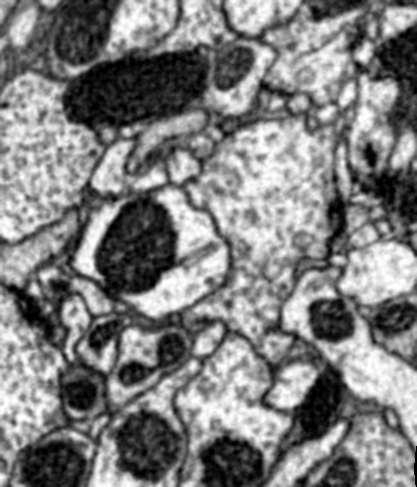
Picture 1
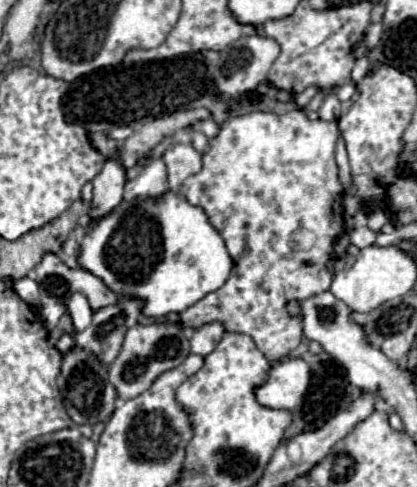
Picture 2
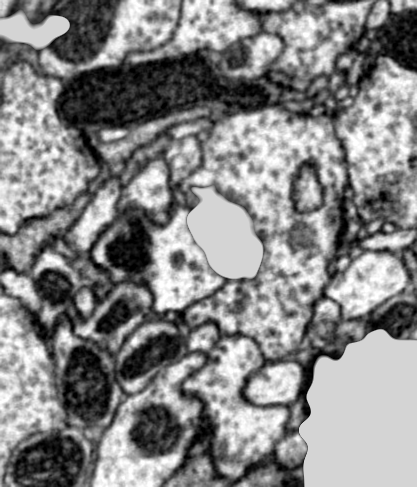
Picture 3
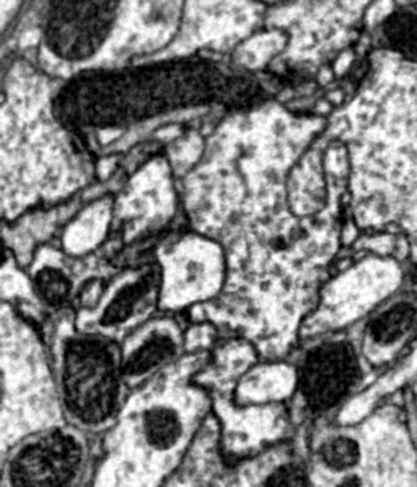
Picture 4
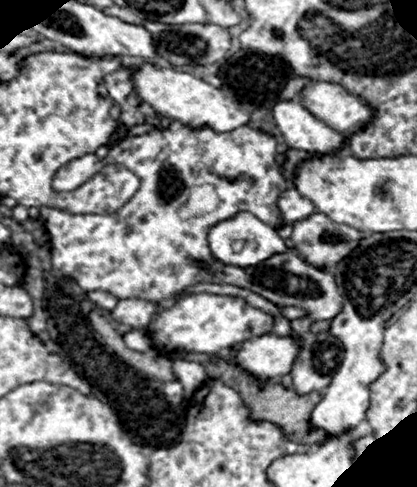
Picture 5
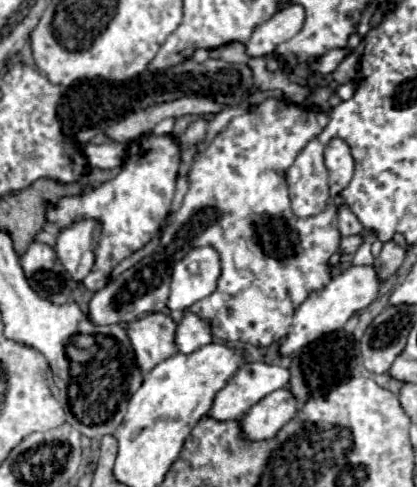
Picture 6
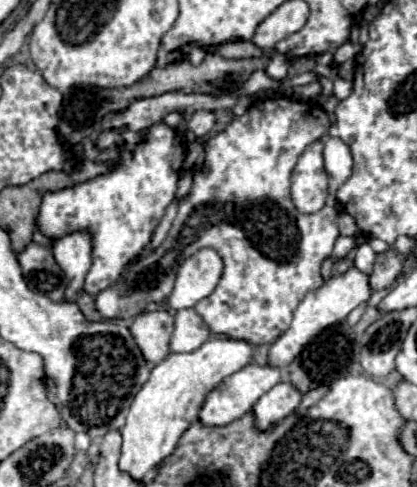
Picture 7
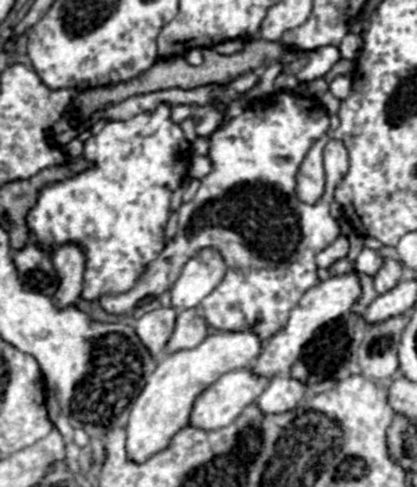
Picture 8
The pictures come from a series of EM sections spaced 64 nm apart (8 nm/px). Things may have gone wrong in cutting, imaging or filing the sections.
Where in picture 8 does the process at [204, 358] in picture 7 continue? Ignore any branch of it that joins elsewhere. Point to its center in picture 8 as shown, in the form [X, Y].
[162, 411]

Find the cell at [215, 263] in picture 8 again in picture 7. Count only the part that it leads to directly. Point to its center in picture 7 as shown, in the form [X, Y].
[199, 276]

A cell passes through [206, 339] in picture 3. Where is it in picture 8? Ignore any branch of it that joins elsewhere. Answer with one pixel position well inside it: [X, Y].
[191, 329]

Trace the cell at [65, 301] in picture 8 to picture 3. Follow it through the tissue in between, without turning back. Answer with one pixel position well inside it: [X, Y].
[103, 209]

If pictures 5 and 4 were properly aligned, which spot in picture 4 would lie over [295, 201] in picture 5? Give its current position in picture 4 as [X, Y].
[200, 340]

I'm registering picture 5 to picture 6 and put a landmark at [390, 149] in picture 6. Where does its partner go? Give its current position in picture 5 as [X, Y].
[34, 137]

